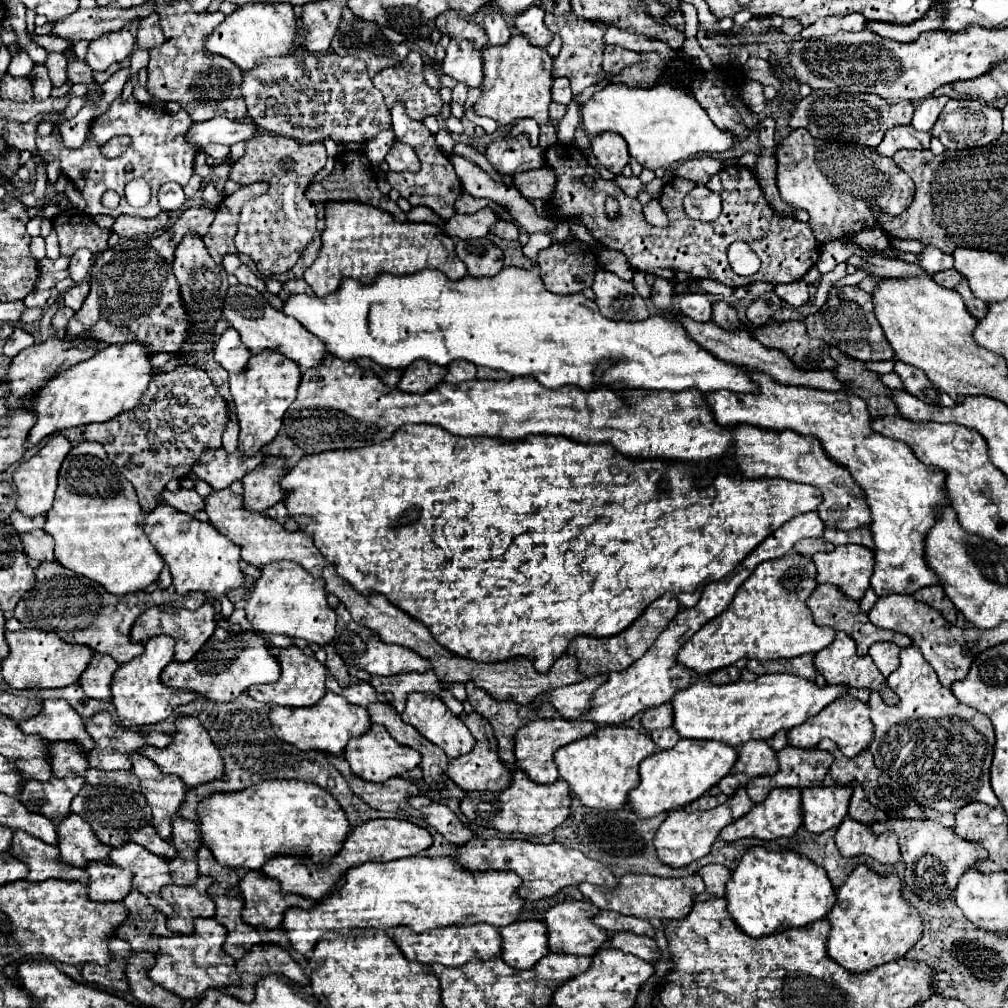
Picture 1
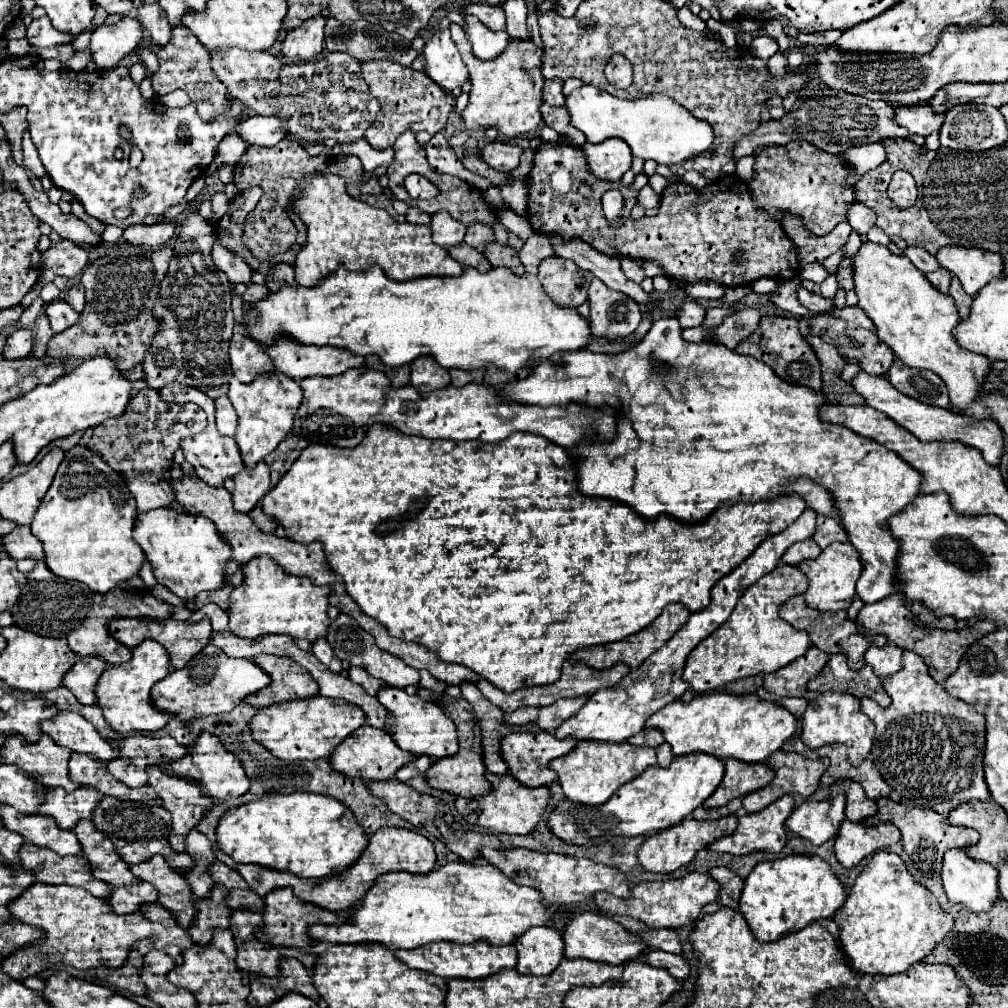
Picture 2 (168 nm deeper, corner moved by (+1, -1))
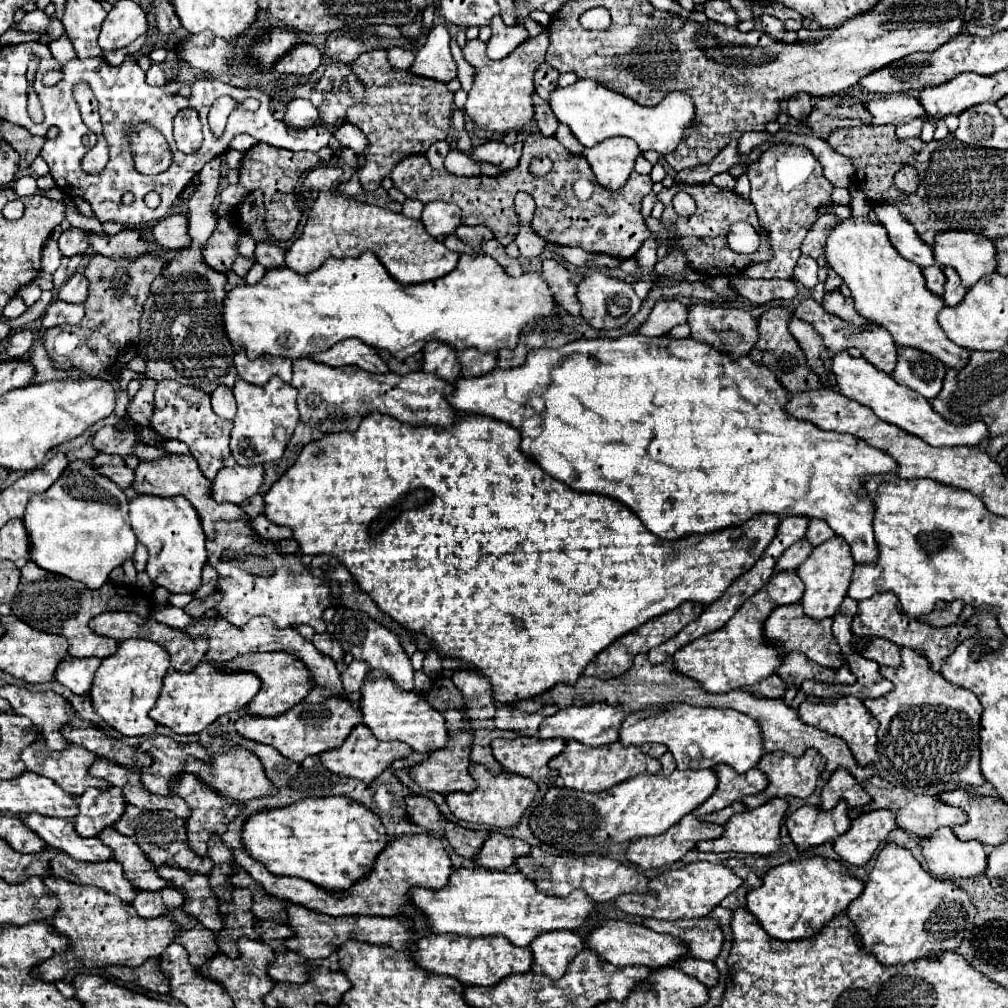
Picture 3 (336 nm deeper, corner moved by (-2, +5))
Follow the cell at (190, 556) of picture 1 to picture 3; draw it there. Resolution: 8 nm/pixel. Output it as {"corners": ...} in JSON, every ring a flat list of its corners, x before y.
{"corners":[[139,493,129,501,129,519,137,541,149,551,147,573,151,581,165,587,169,593,197,591,201,587,201,569,207,563,207,551,205,533,195,507,191,507,191,503,179,495,167,499]]}

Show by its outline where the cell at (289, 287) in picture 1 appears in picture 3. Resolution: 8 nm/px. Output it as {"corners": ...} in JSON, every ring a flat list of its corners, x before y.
{"corners":[[259,241,257,247,255,247,255,259,257,259,257,263,261,263,265,269,283,267,283,265,285,265,283,255,285,255,285,251,283,251,279,245,269,243,269,241]]}

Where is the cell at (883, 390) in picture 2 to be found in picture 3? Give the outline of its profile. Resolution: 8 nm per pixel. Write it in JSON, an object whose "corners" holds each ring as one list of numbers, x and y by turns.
{"corners":[[839,351,831,357,831,373,837,377,837,387,839,387,841,395,873,409,873,413,879,419,915,435,915,437,921,437,925,443,929,443,933,447,951,447,951,445,975,447,975,445,981,445,983,439,987,439,987,427,983,421,975,421,975,423,961,425,961,427,947,423,941,415,937,415,931,409,931,403,925,397,895,383,895,379,891,375,881,373,871,363,867,363,863,357,851,357,847,351]]}

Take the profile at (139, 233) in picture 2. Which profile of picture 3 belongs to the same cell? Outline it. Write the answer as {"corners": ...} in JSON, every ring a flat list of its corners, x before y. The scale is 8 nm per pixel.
{"corners":[[173,213,153,227,153,239,163,249,183,249,191,243,191,237,187,235,187,223,189,219,185,213]]}

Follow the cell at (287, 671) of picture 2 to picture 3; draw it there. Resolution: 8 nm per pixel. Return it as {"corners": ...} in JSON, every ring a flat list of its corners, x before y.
{"corners":[[251,653,241,655,239,659,233,659,231,663,219,663,221,671,251,671,259,677,261,689,249,703,249,713,253,715,279,715,287,709,291,709,295,703,301,703,305,695,311,691,309,683,309,669,299,661,295,655,289,653]]}

